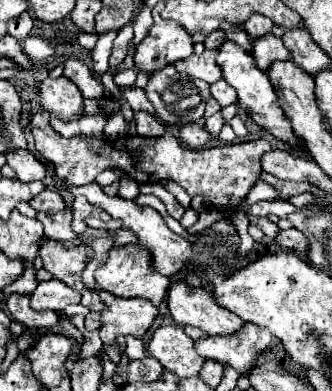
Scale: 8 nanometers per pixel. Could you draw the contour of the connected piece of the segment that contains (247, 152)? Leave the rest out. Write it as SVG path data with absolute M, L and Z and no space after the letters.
M38 111L32 121L32 135L36 141L36 151L54 165L54 173L64 181L72 185L88 185L96 179L96 175L104 169L120 167L126 171L132 179L138 183L146 181L176 181L180 187L188 191L188 195L204 195L206 207L214 207L220 211L232 213L240 201L246 197L250 187L258 181L262 167L260 157L262 153L270 151L272 145L268 139L256 139L256 141L244 141L244 143L232 143L232 145L216 145L210 149L188 149L180 145L180 141L166 133L156 139L148 137L122 137L116 141L100 141L94 137L78 135L78 137L62 137L58 135L50 123L48 115L44 111Z

